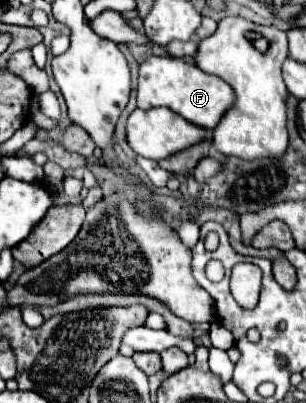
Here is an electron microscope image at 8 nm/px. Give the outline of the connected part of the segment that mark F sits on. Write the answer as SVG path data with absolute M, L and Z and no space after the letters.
M149 56L139 66L139 84L137 84L137 106L141 110L151 110L157 106L167 106L185 120L213 130L219 120L225 116L229 106L235 104L233 88L223 82L219 76L209 76L197 66L183 62L173 56Z

